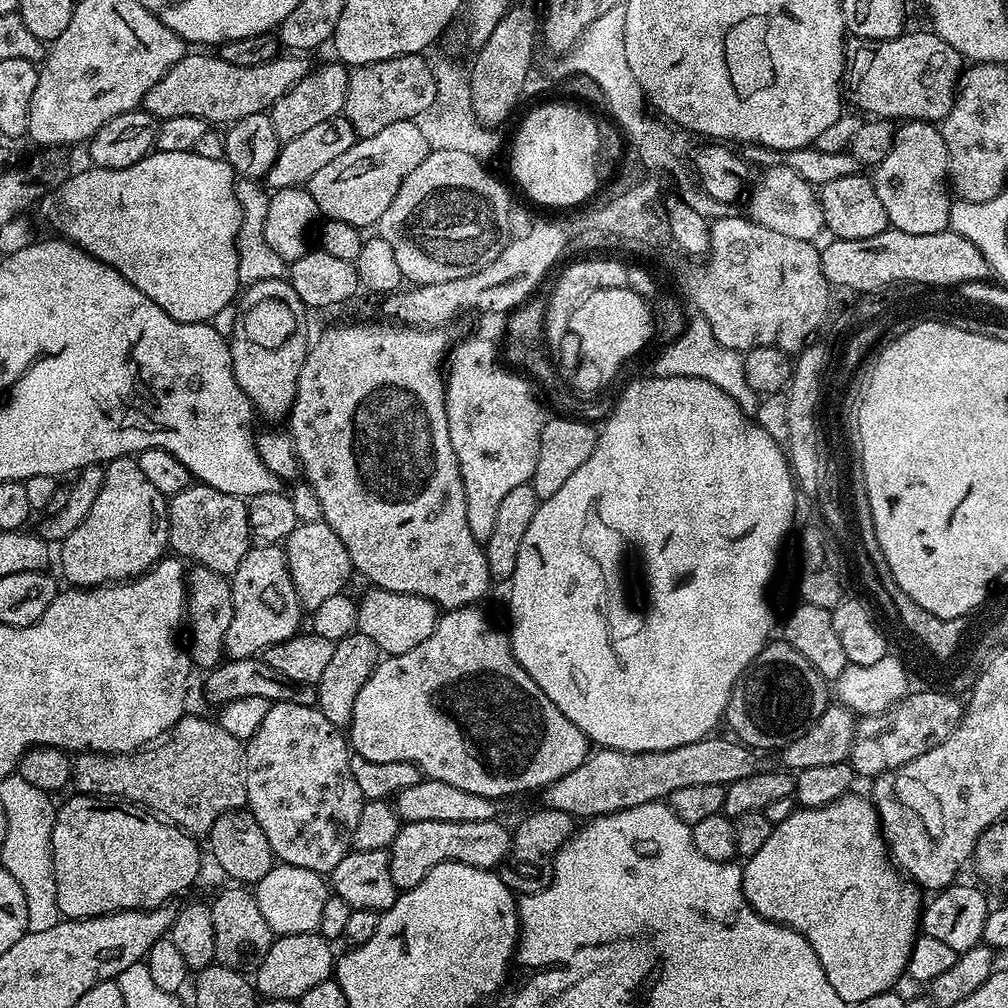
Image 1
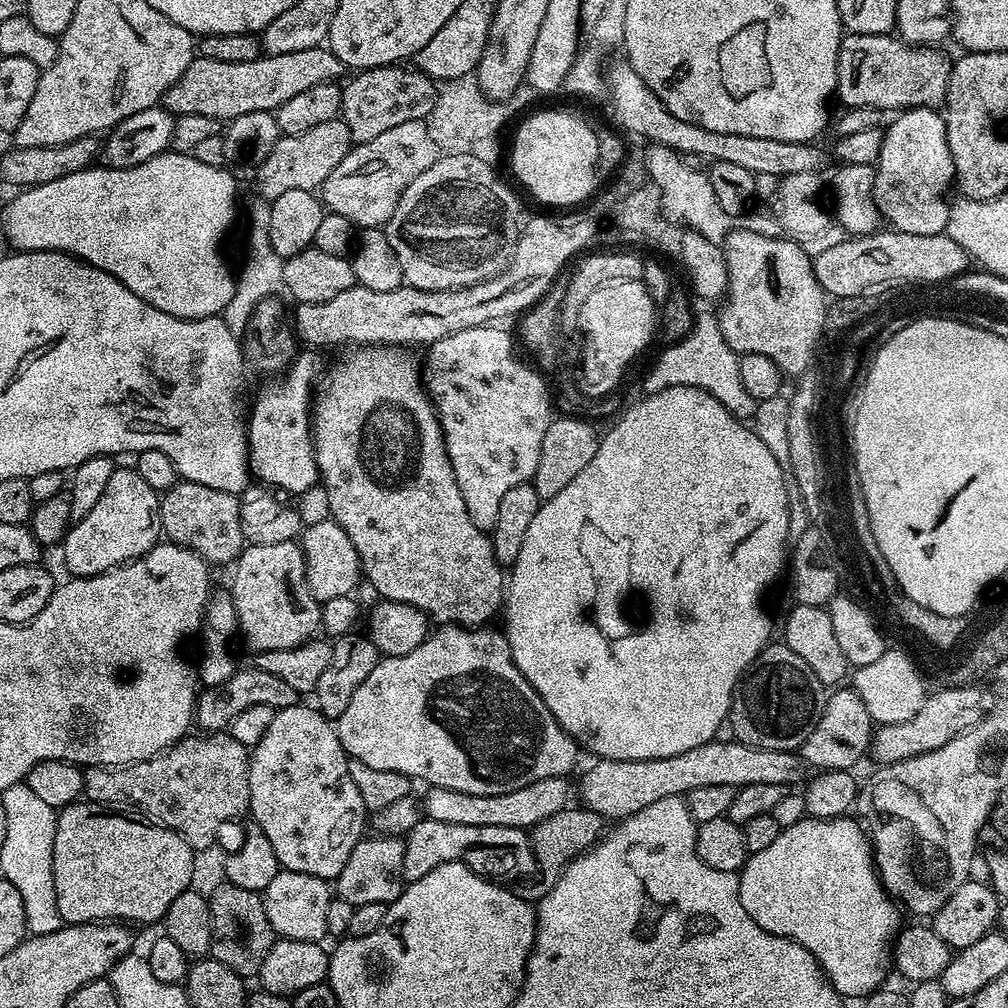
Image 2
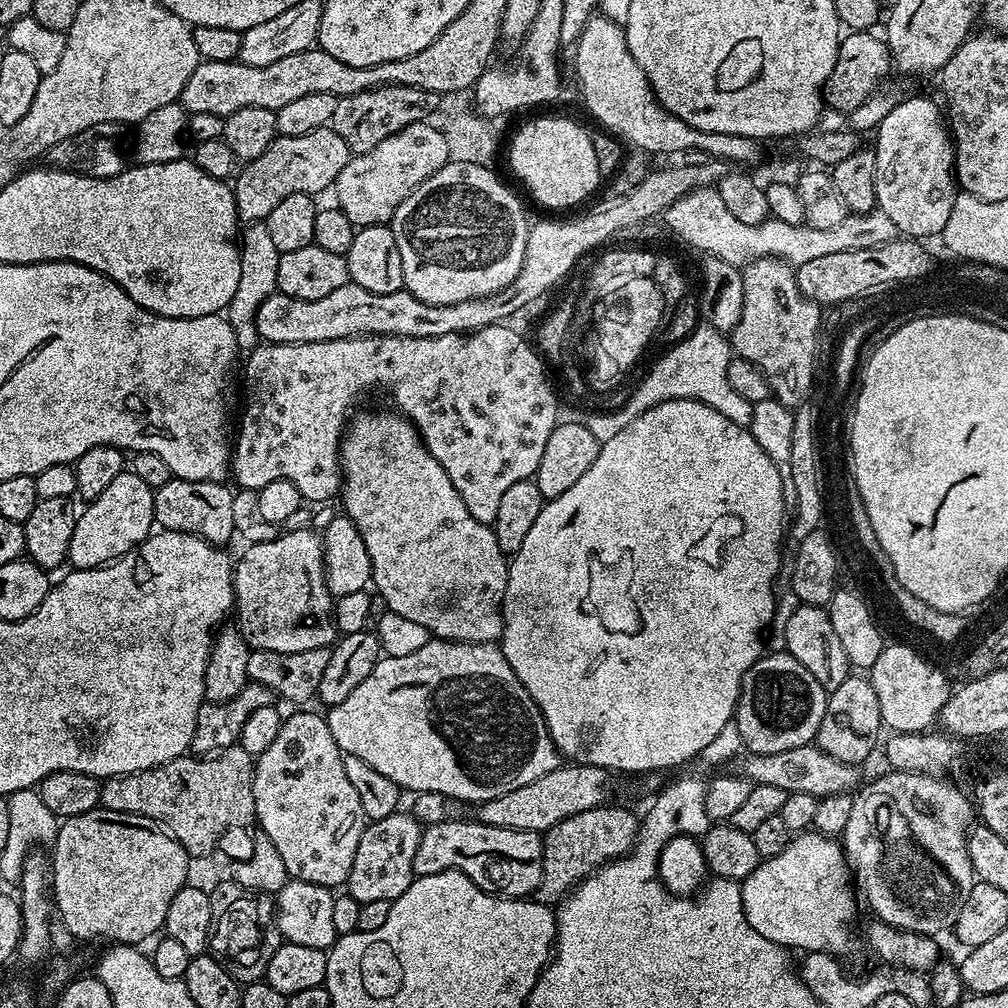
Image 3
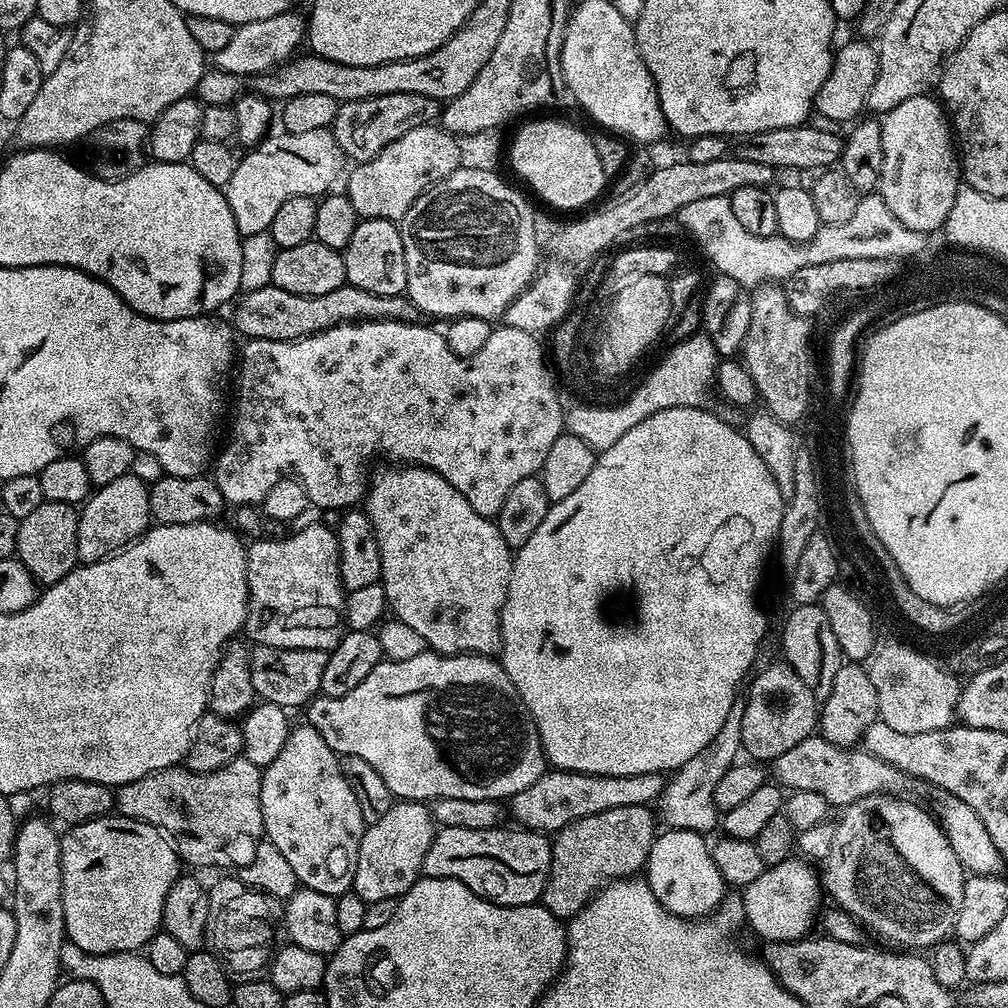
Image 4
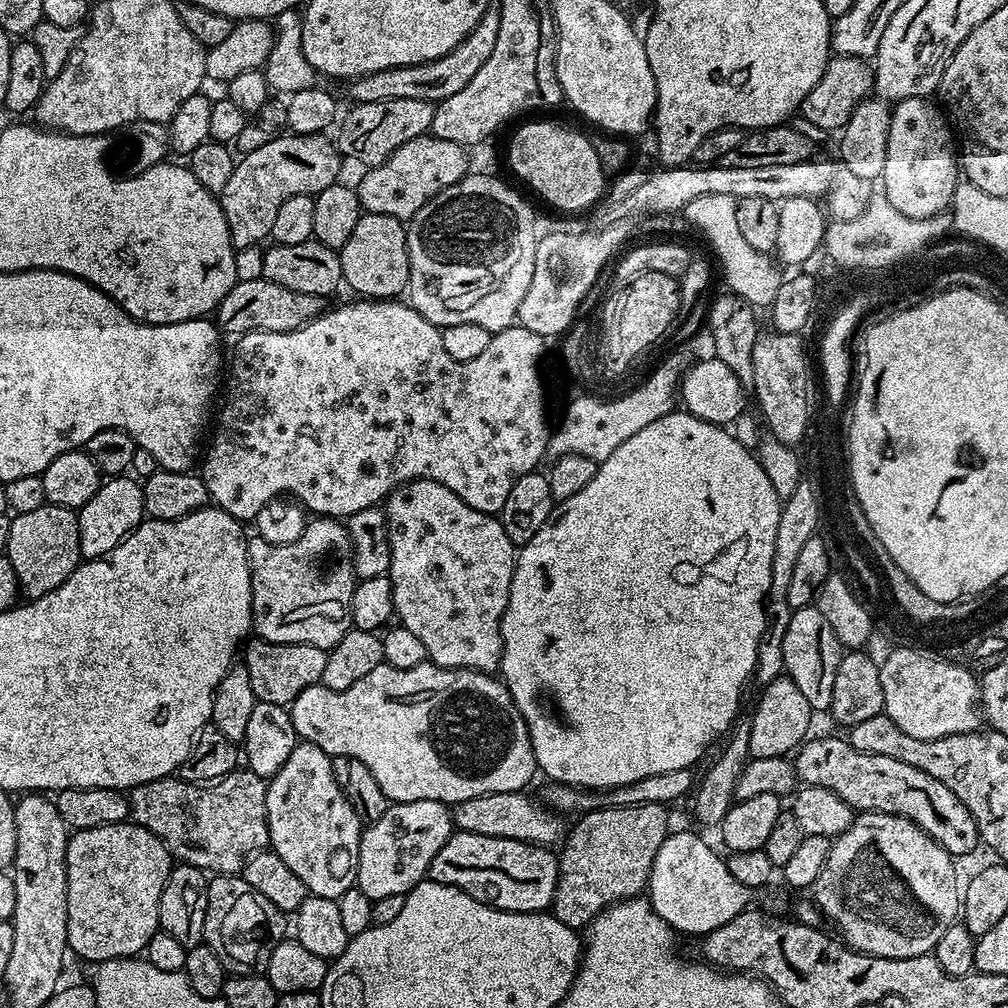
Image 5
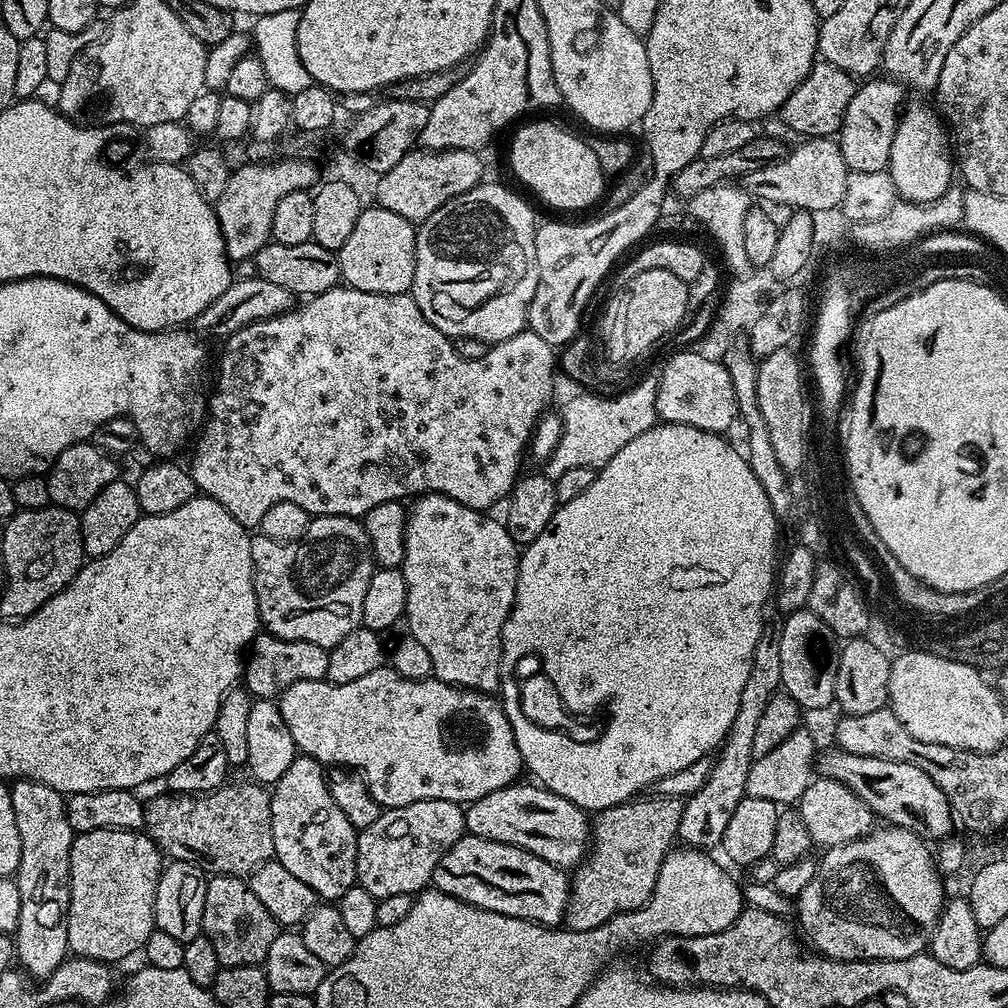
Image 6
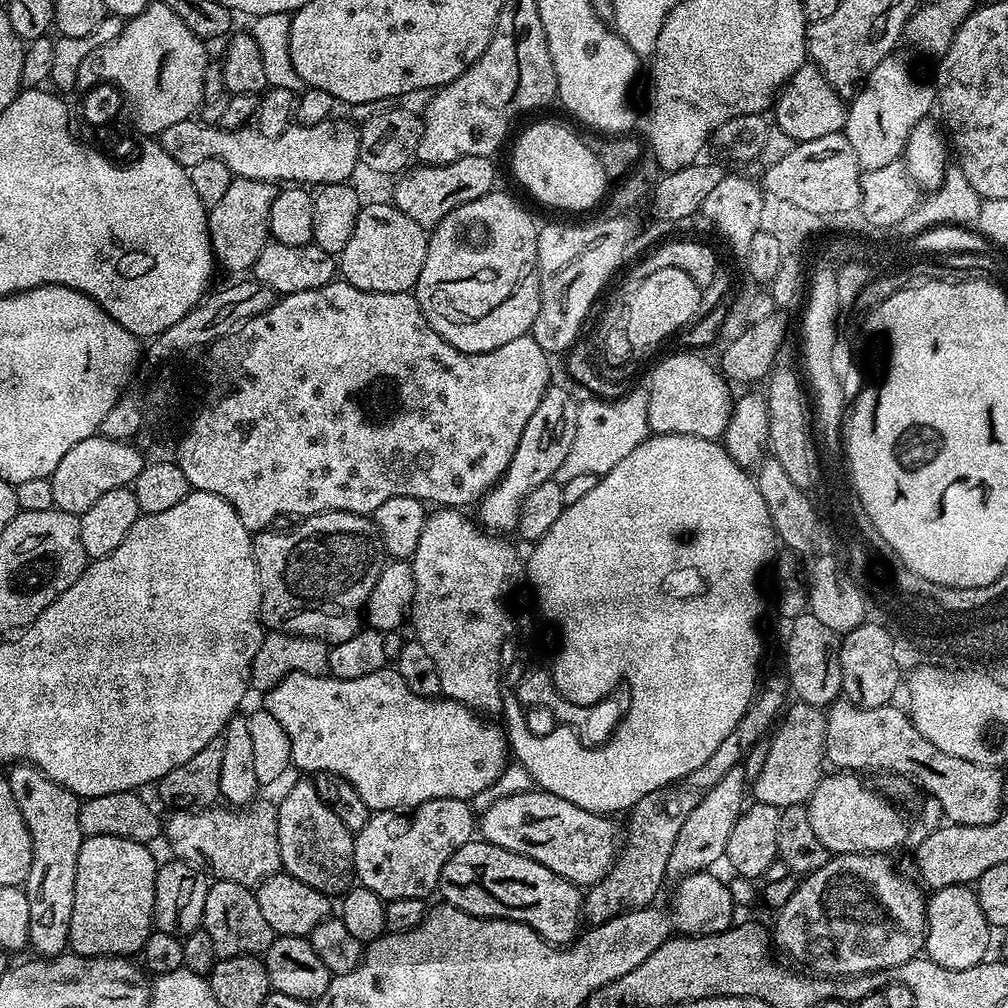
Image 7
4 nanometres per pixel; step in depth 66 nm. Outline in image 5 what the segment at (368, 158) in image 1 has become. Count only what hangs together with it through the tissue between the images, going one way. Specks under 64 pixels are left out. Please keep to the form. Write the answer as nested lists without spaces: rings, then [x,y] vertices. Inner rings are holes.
[[[431,134],[414,138],[406,146],[398,146],[386,162],[363,173],[365,176],[358,183],[360,207],[364,212],[386,214],[407,222],[430,198],[469,175],[468,160],[469,149],[458,142],[446,142]]]

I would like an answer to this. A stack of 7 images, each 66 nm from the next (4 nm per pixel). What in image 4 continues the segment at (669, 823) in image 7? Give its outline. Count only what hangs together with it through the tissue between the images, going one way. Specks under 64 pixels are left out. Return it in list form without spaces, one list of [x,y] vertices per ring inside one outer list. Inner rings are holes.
[[[649,805],[618,806],[614,810],[602,810],[602,814],[590,814],[590,818],[578,818],[578,822],[555,833],[551,837],[552,865],[547,891],[568,892],[571,888],[576,888],[577,901],[547,901],[549,910],[561,922],[567,922],[612,881],[627,880],[643,873],[652,844],[658,835],[656,820],[658,824],[657,813]]]

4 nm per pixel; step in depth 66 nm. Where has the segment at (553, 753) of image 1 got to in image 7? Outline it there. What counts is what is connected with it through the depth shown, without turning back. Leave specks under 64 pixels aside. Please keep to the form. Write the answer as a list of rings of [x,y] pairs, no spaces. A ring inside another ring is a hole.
[[[381,670],[374,674],[366,674],[366,678],[346,678],[345,680],[331,674],[315,676],[295,672],[282,678],[282,682],[278,682],[278,686],[274,686],[271,692],[267,693],[266,700],[268,700],[267,712],[274,714],[274,718],[278,718],[282,730],[286,730],[286,734],[290,738],[291,767],[293,769],[301,768],[304,771],[301,773],[304,774],[329,772],[346,778],[346,782],[350,782],[350,786],[354,786],[354,790],[358,790],[358,798],[362,798],[362,802],[366,802],[368,811],[372,814],[417,808],[422,802],[430,802],[438,798],[471,801],[479,792],[490,787],[510,763],[510,745],[501,729],[499,732],[494,725],[487,724],[484,721],[487,719],[483,715],[473,712],[464,704],[447,698],[429,698],[414,694],[410,690],[410,686],[406,686],[406,682],[402,682],[402,678],[395,670]]]

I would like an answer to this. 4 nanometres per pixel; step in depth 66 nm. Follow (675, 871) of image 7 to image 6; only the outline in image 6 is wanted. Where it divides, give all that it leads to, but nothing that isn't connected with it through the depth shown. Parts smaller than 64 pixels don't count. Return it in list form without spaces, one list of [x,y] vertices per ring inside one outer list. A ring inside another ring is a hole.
[[[775,606],[765,607],[764,629],[758,638],[758,646],[754,646],[754,658],[750,666],[750,678],[746,678],[746,686],[742,686],[742,702],[738,706],[738,714],[734,714],[734,722],[728,731],[728,737],[718,749],[718,757],[713,763],[710,778],[693,796],[684,800],[682,810],[682,822],[678,826],[678,837],[687,847],[701,850],[712,850],[712,847],[719,845],[726,834],[726,825],[729,824],[738,802],[746,794],[746,777],[750,775],[750,766],[753,759],[751,751],[753,749],[754,734],[758,728],[759,719],[762,718],[763,711],[767,704],[781,691],[780,679],[782,678],[782,626],[784,625],[785,613]]]

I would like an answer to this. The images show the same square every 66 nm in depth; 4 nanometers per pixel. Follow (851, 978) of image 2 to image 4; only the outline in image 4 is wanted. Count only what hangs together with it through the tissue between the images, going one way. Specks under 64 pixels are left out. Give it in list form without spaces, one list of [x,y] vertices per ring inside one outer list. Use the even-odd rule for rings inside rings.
[[[789,858],[780,864],[765,867],[754,882],[742,890],[744,918],[764,942],[803,940],[813,931],[816,911],[820,908],[822,880],[811,863],[800,858]],[[812,928],[812,929],[811,929]]]

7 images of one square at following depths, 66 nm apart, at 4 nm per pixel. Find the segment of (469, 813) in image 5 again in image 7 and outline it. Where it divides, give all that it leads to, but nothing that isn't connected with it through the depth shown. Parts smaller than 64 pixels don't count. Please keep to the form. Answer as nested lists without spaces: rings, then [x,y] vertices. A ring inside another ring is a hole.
[[[539,790],[510,794],[500,797],[478,816],[478,832],[484,841],[494,846],[502,846],[502,850],[510,850],[514,854],[522,854],[542,866],[546,870],[554,870],[562,878],[577,886],[591,886],[598,883],[612,868],[618,855],[618,836],[616,840],[616,824],[611,815],[582,810],[582,806],[574,806],[574,802],[566,802],[566,798],[558,798],[558,794],[550,794]]]

